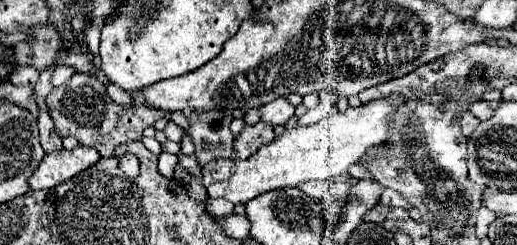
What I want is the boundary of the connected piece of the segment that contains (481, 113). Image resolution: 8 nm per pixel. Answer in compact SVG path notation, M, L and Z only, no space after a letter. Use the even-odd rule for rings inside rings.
M477 101L477 103L473 103L473 105L471 105L471 109L469 109L469 111L471 111L477 119L485 121L485 119L493 117L493 113L495 113L497 105L501 105L501 101Z

